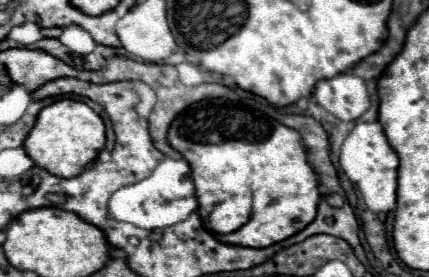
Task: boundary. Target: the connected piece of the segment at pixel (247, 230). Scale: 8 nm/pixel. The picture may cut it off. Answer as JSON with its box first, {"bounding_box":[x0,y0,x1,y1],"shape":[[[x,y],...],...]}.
{"bounding_box":[168,99,320,249],"shape":[[[216,99],[200,101],[180,113],[168,141],[190,163],[200,203],[198,213],[218,241],[262,249],[296,235],[314,221],[320,203],[318,177],[306,159],[300,133],[294,129],[254,115],[244,105]]]}

